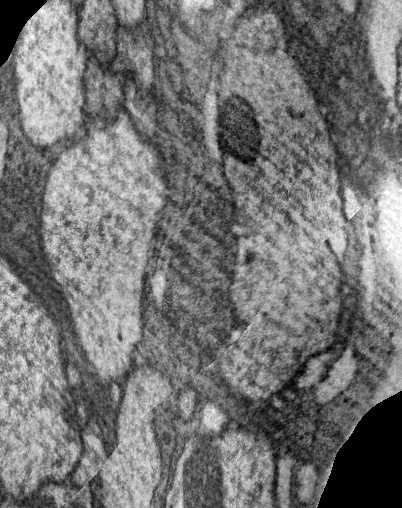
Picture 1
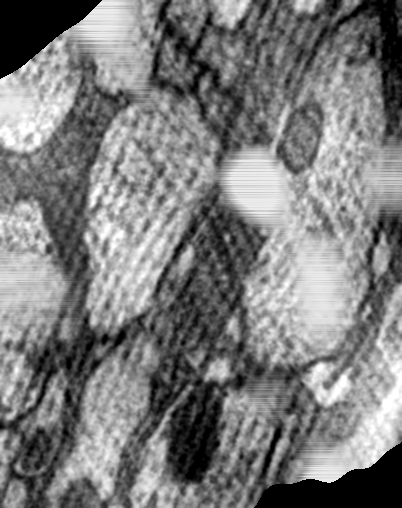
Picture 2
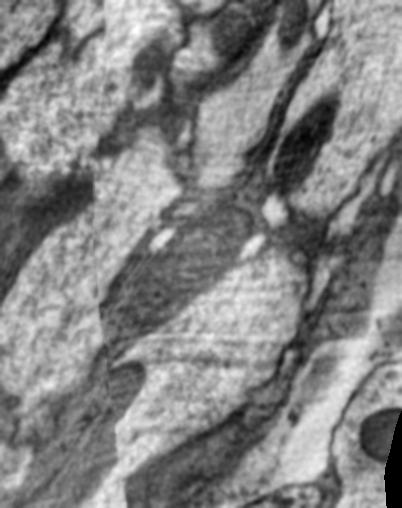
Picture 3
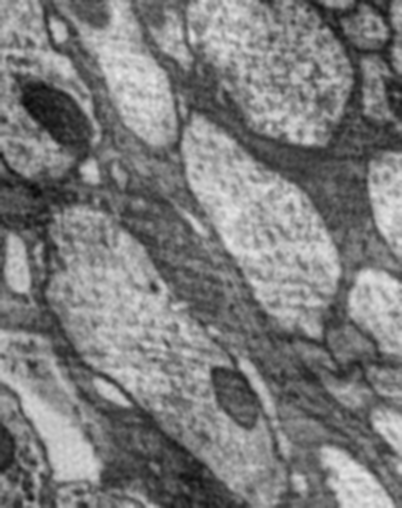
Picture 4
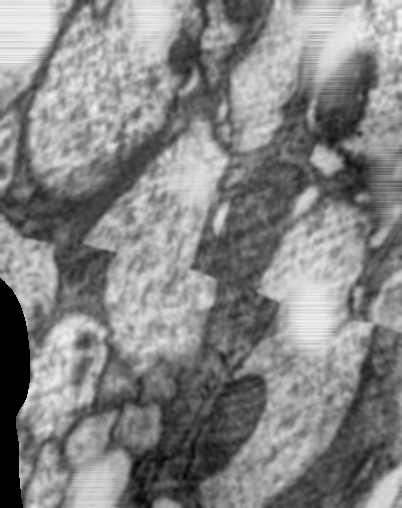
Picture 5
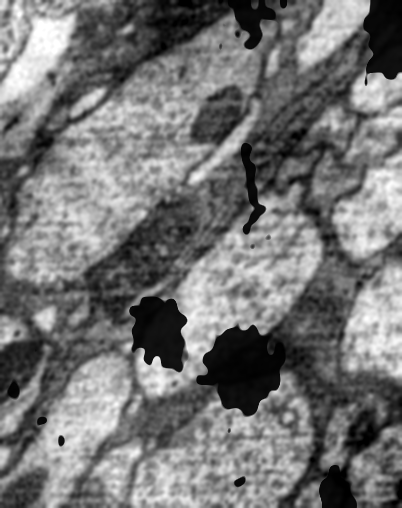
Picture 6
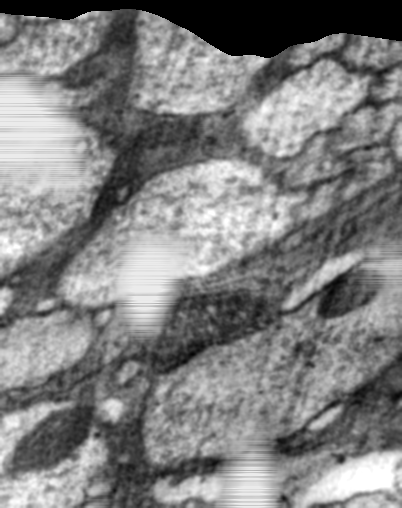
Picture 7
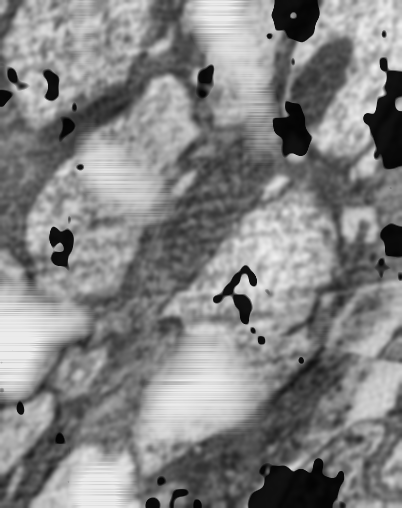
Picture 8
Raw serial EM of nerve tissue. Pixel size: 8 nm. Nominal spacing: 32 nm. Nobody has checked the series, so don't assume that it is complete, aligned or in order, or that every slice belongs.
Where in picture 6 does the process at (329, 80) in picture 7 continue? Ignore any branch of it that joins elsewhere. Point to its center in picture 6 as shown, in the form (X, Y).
(392, 199)

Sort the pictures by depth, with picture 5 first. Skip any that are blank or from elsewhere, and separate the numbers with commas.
5, 3, 8, 2, 1, 4, 6, 7

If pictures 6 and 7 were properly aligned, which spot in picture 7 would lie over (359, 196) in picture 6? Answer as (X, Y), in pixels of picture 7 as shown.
(310, 132)

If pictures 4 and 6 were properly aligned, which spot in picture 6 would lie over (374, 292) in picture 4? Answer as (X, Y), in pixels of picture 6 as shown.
(363, 228)

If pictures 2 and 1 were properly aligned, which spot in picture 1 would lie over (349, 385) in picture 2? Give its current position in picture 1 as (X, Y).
(352, 366)

